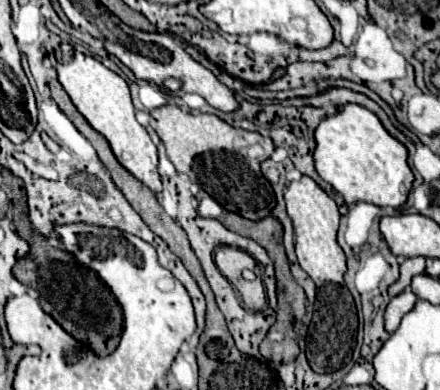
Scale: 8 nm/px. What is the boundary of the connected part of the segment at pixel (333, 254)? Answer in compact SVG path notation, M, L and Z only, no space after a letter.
M308 176L300 180L292 180L284 192L288 216L294 224L296 234L296 256L302 270L314 280L318 296L314 302L314 318L306 336L306 354L310 368L316 374L334 374L344 368L354 354L356 348L356 332L358 332L358 316L354 298L344 284L346 274L346 258L336 242L338 232L338 206L336 202Z

